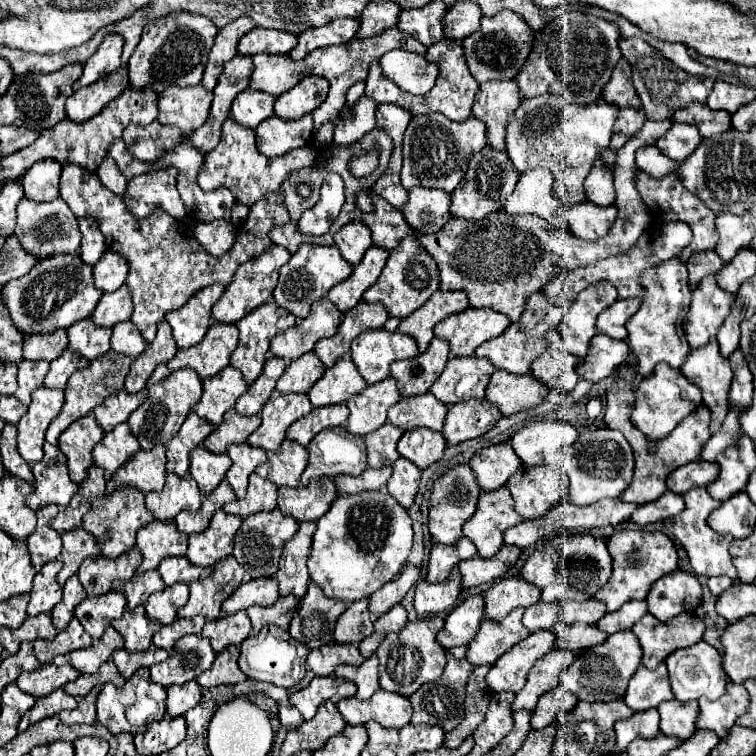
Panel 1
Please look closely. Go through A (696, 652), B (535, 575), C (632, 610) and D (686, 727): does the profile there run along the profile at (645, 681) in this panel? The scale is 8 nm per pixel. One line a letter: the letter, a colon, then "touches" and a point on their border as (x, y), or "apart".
A: touches (669, 680)
B: apart
C: apart
D: touches (665, 701)

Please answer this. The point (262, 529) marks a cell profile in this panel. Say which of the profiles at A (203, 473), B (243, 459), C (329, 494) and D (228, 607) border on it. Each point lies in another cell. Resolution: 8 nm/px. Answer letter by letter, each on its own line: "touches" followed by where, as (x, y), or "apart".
A: apart
B: apart
C: touches (287, 515)
D: touches (260, 578)

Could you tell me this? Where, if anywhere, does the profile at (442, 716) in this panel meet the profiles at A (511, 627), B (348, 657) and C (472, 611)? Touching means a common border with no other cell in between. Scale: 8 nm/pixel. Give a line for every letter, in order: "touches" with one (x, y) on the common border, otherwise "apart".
A: touches (467, 659)
B: apart
C: touches (456, 646)

